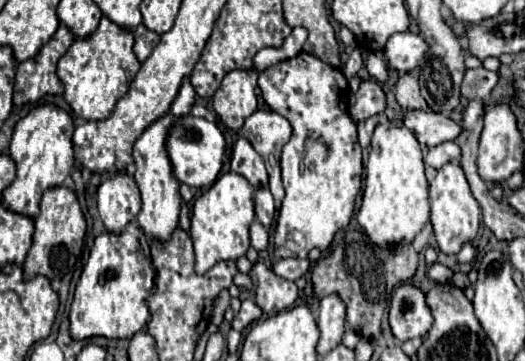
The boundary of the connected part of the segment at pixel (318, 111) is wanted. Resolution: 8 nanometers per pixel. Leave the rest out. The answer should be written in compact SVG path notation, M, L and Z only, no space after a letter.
M301 52L291 60L283 60L275 66L265 68L259 74L259 88L269 108L285 116L293 128L293 136L283 146L283 154L281 154L285 198L279 208L277 224L275 224L275 256L307 258L311 248L319 248L321 252L325 252L331 246L335 234L347 228L355 210L357 192L361 190L363 152L357 140L357 126L347 112L347 96L349 96L347 80L341 74L341 70L325 64L313 54Z

